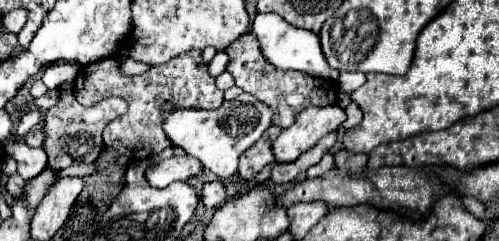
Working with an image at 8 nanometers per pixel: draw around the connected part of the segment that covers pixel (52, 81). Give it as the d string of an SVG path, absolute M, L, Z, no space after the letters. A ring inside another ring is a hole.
M54 63L44 71L42 81L48 89L54 89L64 81L74 81L76 73L78 73L78 67L72 63Z

